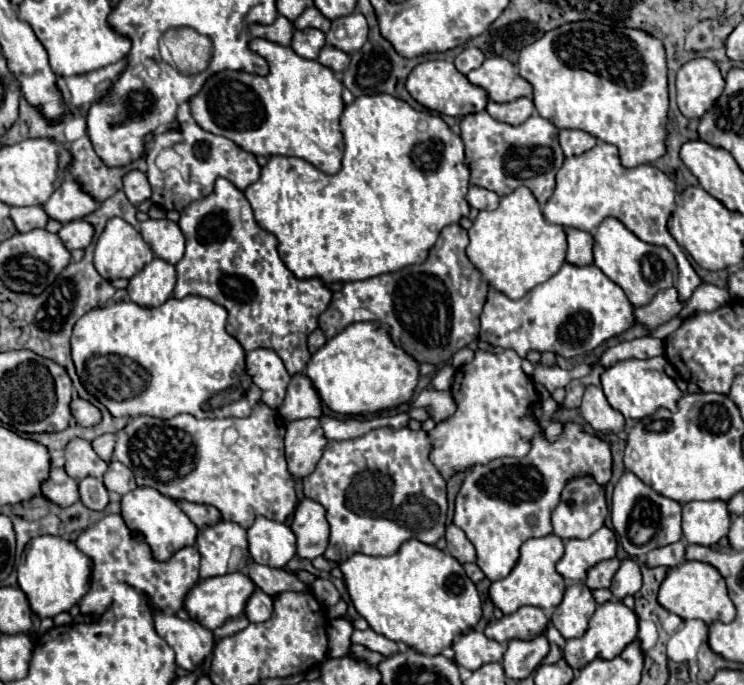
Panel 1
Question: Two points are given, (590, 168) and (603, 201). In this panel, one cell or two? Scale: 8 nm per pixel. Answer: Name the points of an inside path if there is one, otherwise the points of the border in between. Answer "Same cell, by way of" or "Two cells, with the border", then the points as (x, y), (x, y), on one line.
Same cell, by way of (597, 184)

